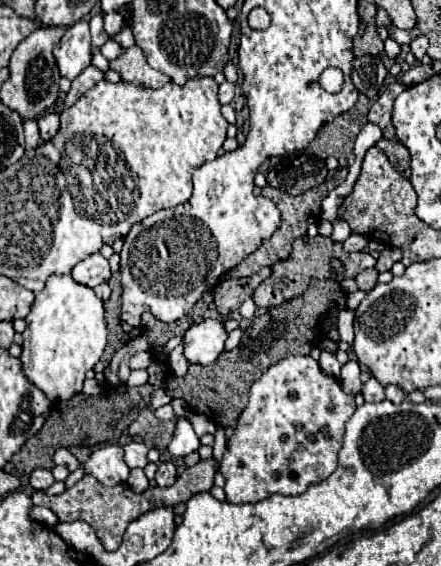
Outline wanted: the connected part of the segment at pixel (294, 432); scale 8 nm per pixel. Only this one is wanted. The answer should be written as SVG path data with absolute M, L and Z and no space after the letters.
M289 355L271 365L249 389L249 401L243 409L235 435L227 441L219 471L225 477L225 497L229 503L259 503L269 495L301 495L309 485L321 483L337 469L337 455L343 445L347 419L355 413L355 401L347 395L335 377L321 371L309 355Z

